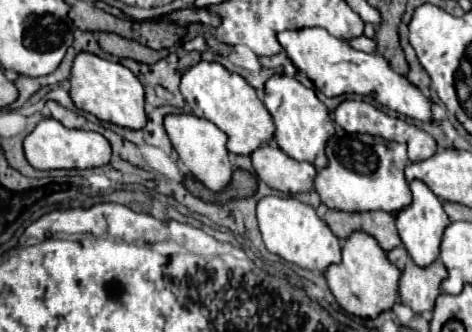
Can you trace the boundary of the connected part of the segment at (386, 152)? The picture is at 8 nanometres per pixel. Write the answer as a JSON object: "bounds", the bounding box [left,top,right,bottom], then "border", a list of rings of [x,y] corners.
{"bounds":[314,129,412,213],"border":[[[336,129],[336,135],[326,143],[326,157],[328,165],[314,177],[314,191],[330,209],[352,213],[382,209],[398,213],[412,203],[412,191],[404,177],[404,167],[408,165],[406,145],[362,133],[350,135]]]}

